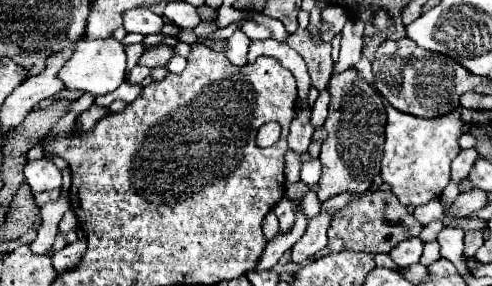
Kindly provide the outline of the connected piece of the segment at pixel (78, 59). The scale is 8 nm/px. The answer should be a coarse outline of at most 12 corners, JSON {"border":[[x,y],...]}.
{"border":[[113,36],[77,42],[57,78],[95,98],[125,82]]}

